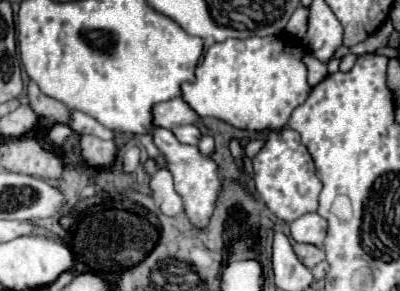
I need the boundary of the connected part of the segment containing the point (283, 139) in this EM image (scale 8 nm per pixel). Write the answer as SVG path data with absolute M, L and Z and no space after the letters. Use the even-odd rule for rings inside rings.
M290 128L270 132L266 146L254 156L252 162L254 162L256 192L260 194L260 198L266 202L266 206L276 218L284 222L294 222L296 218L308 212L316 212L322 182L316 176L312 156L308 154L306 146L300 142L298 132Z

